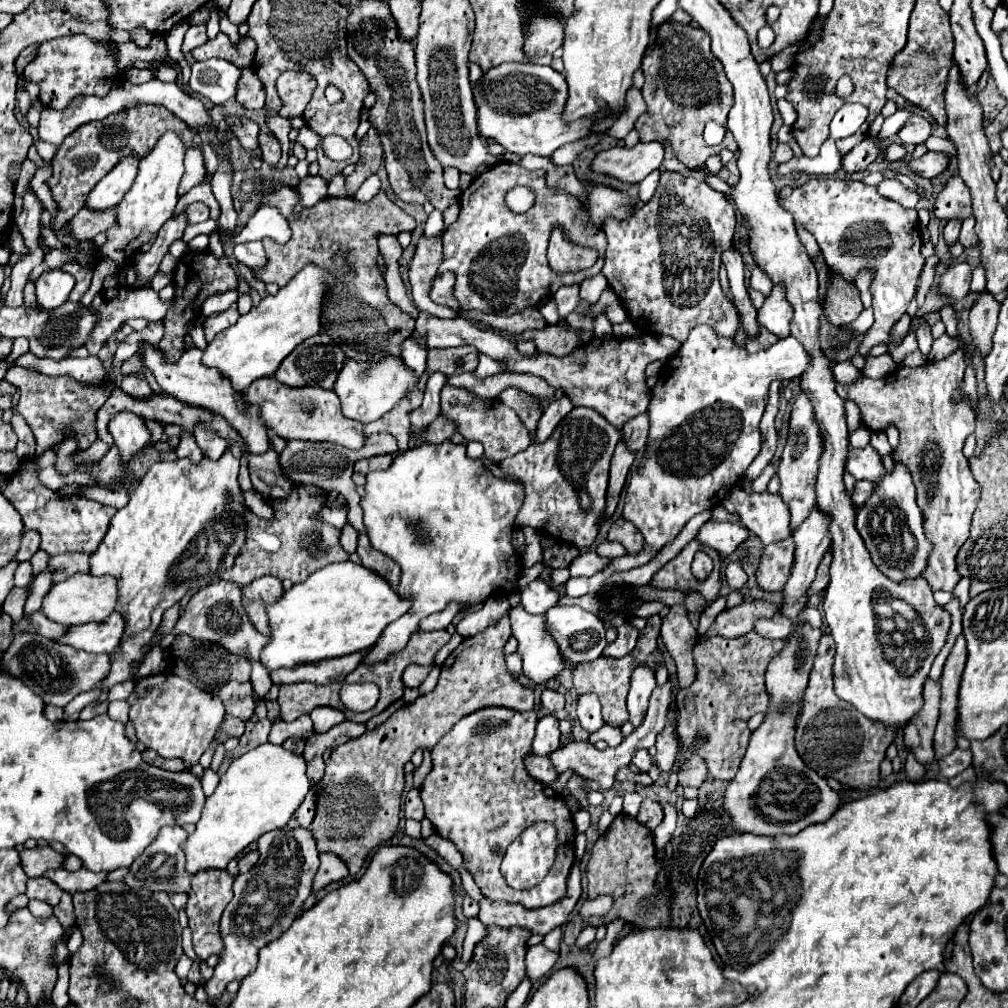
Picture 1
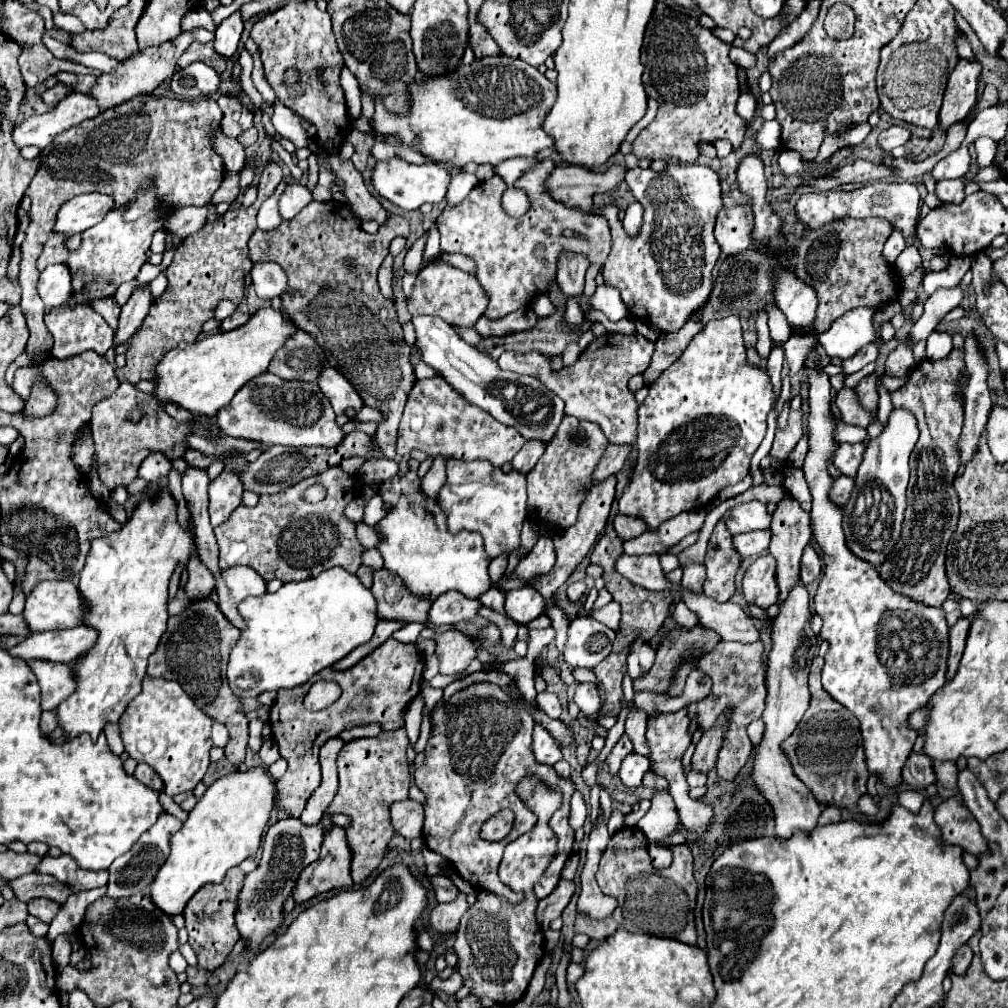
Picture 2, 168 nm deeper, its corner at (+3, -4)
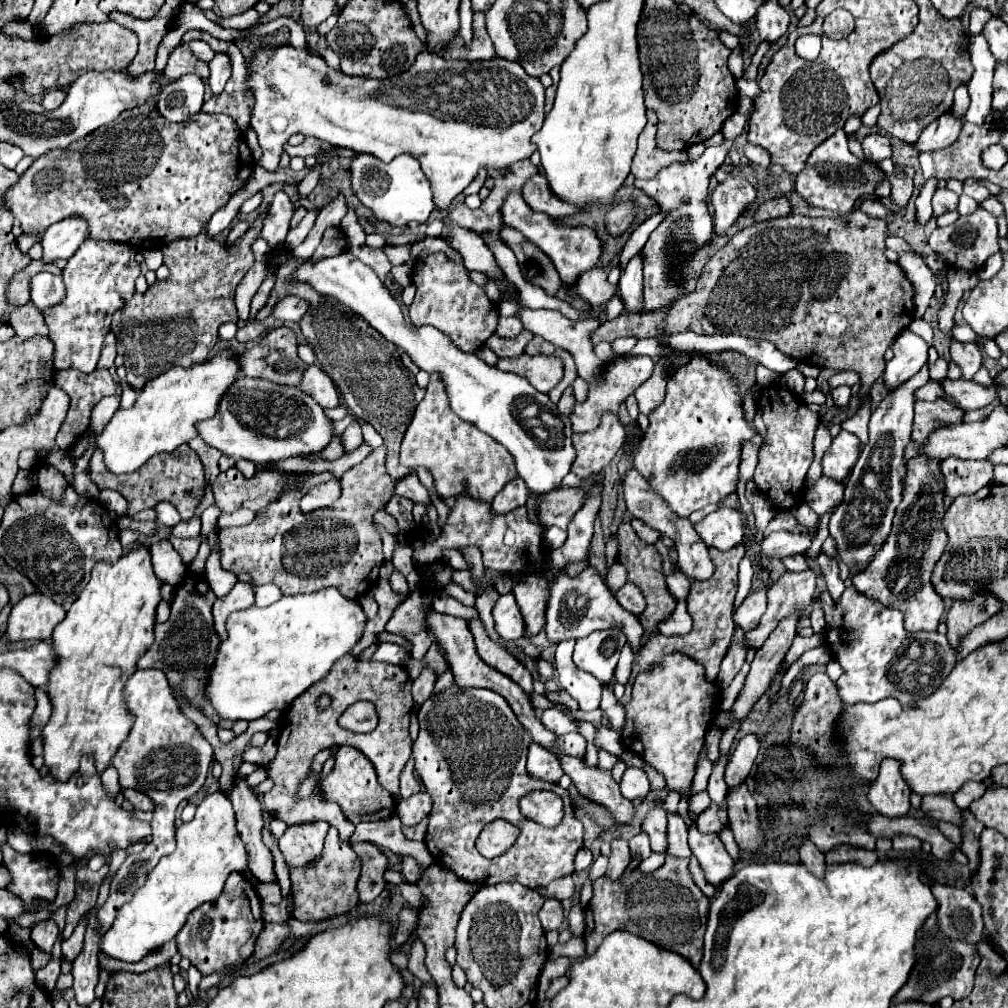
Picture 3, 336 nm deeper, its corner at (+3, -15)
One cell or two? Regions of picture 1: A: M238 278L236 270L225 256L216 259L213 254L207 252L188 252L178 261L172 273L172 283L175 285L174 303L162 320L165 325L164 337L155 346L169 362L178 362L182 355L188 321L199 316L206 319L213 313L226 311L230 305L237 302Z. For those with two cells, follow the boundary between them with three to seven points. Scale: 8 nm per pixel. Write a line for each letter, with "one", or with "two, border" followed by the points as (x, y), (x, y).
A: two, border (236, 290), (230, 288), (212, 292), (199, 306), (200, 315)

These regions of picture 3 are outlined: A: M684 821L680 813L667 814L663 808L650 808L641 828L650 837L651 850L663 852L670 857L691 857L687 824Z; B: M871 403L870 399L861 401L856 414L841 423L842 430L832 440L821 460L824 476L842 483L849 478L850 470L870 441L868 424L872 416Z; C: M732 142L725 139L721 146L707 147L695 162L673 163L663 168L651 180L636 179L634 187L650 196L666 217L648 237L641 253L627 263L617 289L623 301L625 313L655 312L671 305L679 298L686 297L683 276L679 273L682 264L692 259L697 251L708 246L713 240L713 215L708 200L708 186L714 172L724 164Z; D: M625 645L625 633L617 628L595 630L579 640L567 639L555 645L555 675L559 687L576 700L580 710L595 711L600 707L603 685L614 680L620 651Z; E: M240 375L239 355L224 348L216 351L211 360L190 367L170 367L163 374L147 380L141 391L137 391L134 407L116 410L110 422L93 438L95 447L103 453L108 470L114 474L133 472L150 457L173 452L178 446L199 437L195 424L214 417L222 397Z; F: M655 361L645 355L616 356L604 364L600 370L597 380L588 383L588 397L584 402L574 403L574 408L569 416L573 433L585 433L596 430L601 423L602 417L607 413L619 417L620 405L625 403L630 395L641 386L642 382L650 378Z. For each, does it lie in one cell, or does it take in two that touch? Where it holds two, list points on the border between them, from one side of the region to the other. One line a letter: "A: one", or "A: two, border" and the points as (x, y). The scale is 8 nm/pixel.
A: two, border (666, 813), (665, 833), (665, 852)
B: two, border (842, 429), (851, 432), (859, 440), (861, 450)
C: two, border (641, 253), (642, 283), (641, 312)
D: two, border (575, 640), (572, 651), (573, 662), (603, 684)
E: one
F: one

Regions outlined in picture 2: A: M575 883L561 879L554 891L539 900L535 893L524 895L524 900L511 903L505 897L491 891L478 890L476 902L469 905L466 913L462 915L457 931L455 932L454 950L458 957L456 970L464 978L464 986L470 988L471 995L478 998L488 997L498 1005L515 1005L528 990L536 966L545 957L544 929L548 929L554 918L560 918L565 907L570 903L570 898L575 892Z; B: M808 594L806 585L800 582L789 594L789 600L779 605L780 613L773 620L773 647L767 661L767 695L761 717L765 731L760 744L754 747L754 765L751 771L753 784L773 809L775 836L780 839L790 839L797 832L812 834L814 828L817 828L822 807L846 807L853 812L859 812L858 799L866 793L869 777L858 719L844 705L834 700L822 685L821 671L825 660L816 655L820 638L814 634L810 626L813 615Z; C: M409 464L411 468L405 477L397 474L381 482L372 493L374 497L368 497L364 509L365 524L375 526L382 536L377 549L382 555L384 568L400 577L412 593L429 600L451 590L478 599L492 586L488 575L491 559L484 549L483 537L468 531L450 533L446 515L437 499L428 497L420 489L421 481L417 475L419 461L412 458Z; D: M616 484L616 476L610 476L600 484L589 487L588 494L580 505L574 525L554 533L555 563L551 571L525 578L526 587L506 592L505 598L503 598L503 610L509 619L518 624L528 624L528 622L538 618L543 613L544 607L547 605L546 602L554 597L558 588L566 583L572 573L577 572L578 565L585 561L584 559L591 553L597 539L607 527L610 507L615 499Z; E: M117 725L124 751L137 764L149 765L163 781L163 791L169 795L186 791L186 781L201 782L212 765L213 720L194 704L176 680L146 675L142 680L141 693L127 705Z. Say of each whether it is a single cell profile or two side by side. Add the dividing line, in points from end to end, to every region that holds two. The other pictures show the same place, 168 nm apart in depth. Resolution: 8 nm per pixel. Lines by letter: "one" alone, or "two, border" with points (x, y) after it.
A: two, border (539, 900), (535, 914), (536, 921), (543, 929)
B: two, border (816, 655), (809, 666), (807, 709), (780, 748), (790, 770), (821, 807)
C: two, border (376, 490), (390, 507), (389, 511), (375, 526)
D: two, border (526, 586), (530, 585), (545, 602)
E: one

